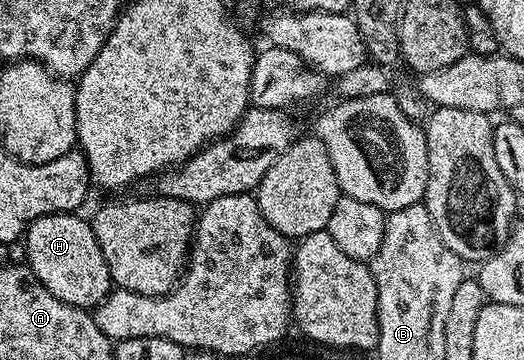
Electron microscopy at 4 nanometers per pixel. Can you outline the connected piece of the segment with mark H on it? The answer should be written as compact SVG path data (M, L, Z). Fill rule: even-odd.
M52 213L35 219L23 234L27 264L36 281L55 299L89 311L101 304L111 291L109 268L99 251L92 224L77 213Z

